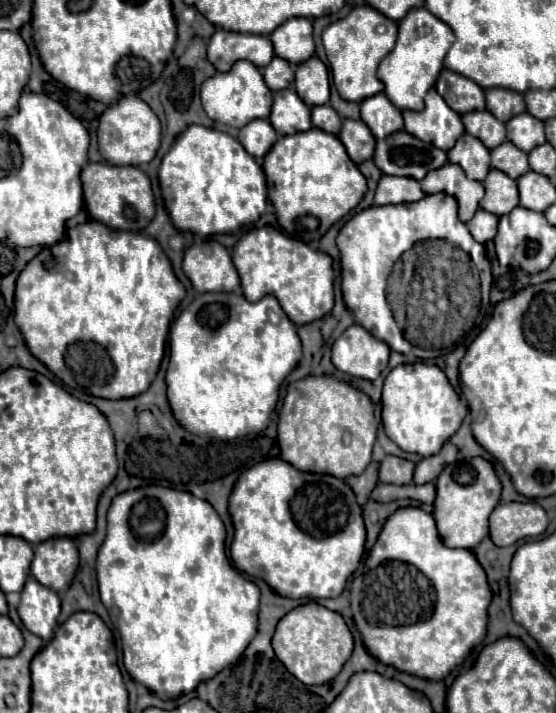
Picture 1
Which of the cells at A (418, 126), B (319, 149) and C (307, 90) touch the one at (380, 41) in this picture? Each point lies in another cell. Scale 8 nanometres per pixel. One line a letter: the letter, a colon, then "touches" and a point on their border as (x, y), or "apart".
A: apart
B: apart
C: touches (330, 76)

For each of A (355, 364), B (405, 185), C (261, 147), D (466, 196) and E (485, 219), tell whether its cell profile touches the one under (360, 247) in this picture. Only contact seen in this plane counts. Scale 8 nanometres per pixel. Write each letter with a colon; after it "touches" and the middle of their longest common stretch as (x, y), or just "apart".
A: touches (374, 336)
B: touches (399, 203)
C: apart
D: touches (455, 199)
E: touches (472, 235)

